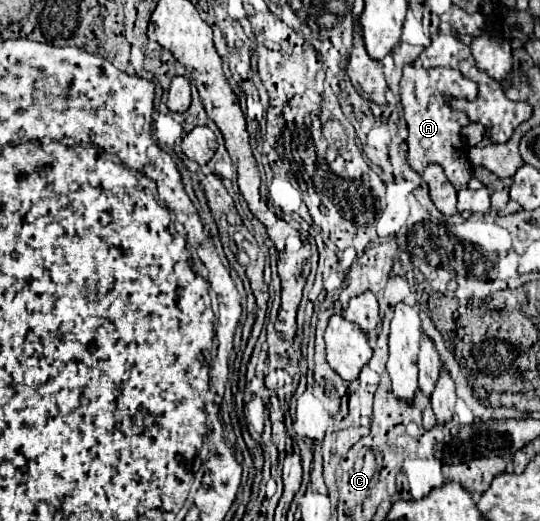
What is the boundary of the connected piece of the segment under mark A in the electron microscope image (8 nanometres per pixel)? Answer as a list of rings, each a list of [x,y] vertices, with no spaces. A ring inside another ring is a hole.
[[[418,61],[404,67],[400,81],[400,97],[404,107],[404,119],[408,123],[408,163],[414,171],[422,173],[430,163],[438,163],[456,191],[466,189],[472,177],[472,163],[468,159],[468,145],[462,141],[462,127],[472,121],[466,119],[464,111],[450,105],[450,95],[454,99],[478,99],[478,85],[466,79],[458,69],[452,67],[432,67],[424,69]]]

